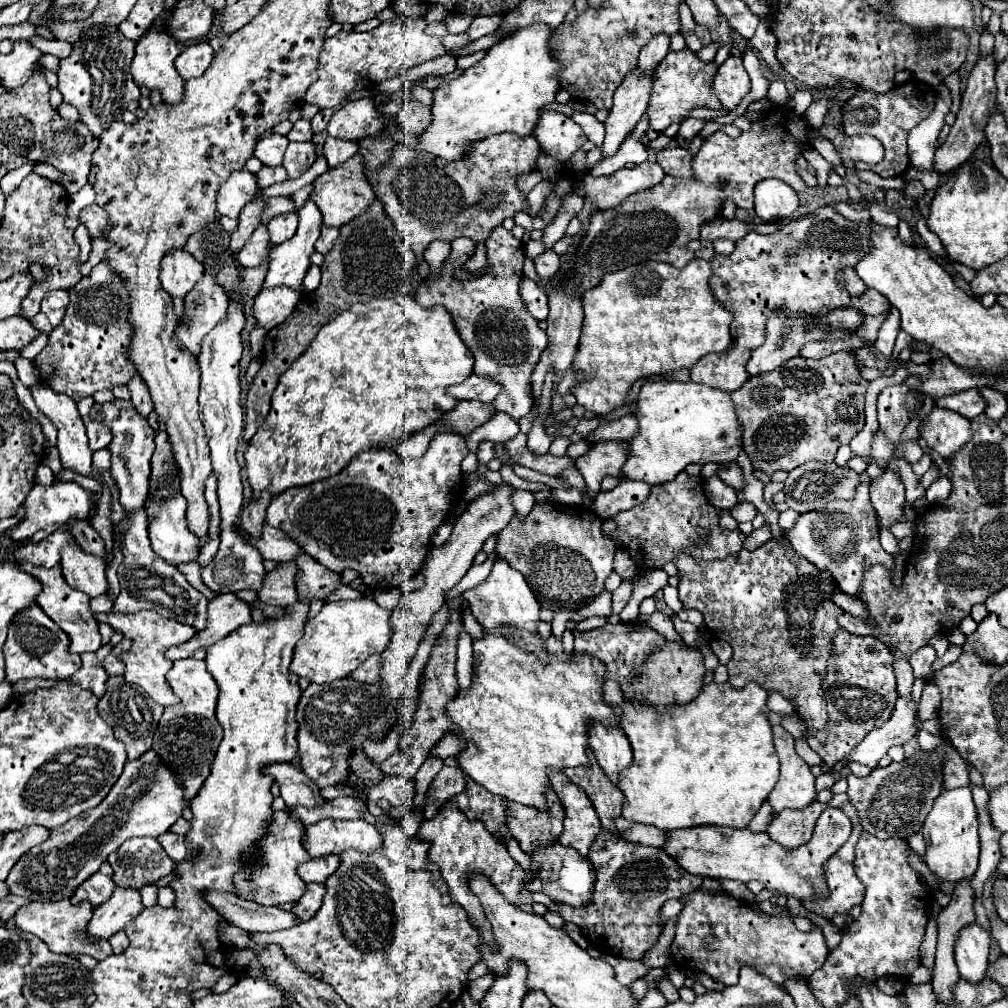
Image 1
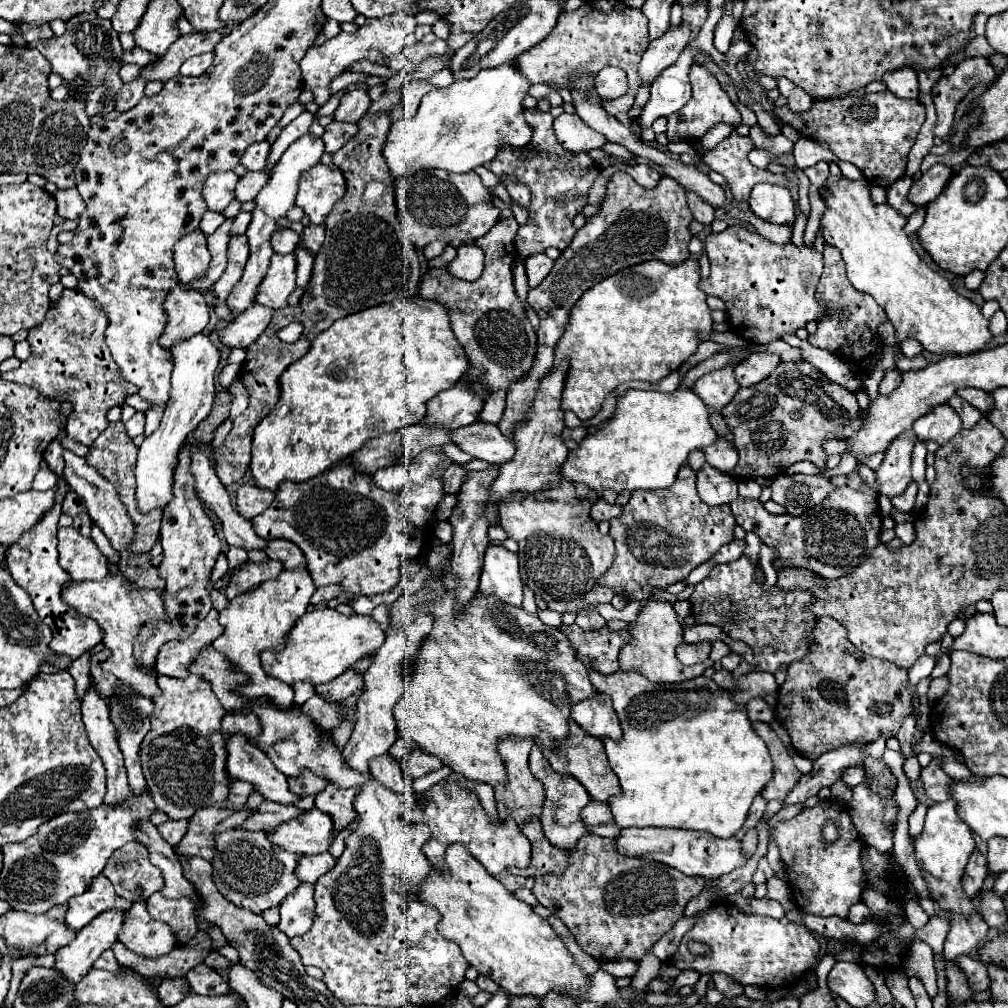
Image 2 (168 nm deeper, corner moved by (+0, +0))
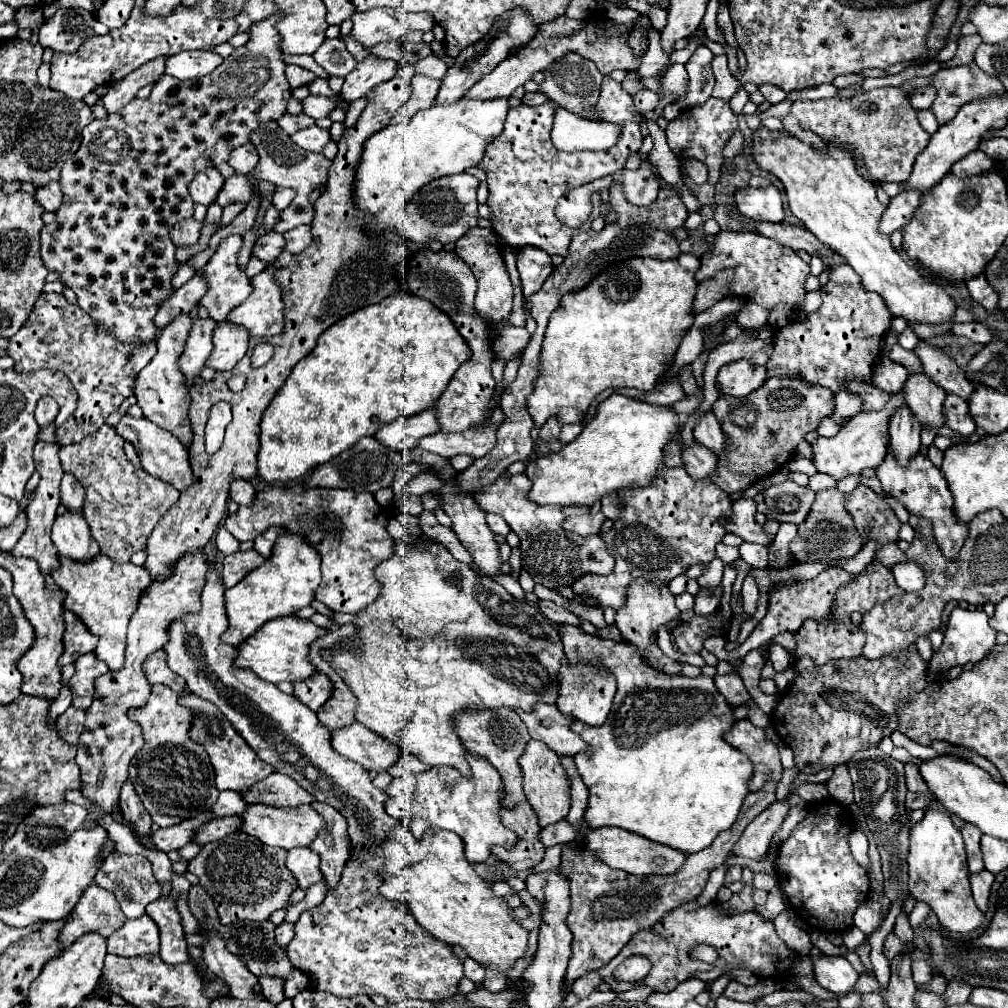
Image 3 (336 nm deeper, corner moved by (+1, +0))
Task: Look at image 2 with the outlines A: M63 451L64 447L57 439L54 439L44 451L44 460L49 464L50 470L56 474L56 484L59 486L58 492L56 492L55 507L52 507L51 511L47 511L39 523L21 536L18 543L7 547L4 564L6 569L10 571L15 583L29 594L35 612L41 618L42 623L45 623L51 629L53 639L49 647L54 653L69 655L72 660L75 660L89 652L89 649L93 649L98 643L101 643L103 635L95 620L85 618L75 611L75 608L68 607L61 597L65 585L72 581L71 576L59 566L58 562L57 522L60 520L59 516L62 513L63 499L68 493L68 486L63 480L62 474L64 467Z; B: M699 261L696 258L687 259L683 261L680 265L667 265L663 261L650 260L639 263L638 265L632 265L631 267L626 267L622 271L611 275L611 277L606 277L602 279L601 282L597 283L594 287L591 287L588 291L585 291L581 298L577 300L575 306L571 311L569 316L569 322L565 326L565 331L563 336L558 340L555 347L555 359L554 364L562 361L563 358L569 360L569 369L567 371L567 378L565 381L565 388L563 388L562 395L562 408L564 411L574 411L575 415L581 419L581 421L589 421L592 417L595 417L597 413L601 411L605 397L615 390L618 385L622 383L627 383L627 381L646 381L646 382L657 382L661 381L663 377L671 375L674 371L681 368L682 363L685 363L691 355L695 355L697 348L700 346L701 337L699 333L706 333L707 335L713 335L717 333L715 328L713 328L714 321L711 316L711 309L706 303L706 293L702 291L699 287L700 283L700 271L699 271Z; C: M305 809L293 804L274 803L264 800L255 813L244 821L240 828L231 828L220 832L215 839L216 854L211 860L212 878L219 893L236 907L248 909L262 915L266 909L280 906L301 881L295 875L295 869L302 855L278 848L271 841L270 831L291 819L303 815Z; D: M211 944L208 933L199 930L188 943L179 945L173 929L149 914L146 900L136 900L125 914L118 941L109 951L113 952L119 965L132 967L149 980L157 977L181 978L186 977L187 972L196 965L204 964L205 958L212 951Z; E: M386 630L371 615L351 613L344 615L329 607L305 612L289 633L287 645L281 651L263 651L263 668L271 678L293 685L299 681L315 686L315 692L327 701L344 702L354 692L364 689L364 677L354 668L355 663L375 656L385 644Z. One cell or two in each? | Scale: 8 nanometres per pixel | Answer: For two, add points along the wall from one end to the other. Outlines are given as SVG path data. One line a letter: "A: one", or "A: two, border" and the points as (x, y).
A: one
B: one
C: two, border (240, 828), (244, 827), (249, 830), (265, 830), (269, 832)
D: two, border (118, 941), (120, 940), (131, 951), (141, 957), (149, 958), (161, 956), (178, 945)
E: two, border (353, 668), (348, 668), (334, 678), (315, 686)

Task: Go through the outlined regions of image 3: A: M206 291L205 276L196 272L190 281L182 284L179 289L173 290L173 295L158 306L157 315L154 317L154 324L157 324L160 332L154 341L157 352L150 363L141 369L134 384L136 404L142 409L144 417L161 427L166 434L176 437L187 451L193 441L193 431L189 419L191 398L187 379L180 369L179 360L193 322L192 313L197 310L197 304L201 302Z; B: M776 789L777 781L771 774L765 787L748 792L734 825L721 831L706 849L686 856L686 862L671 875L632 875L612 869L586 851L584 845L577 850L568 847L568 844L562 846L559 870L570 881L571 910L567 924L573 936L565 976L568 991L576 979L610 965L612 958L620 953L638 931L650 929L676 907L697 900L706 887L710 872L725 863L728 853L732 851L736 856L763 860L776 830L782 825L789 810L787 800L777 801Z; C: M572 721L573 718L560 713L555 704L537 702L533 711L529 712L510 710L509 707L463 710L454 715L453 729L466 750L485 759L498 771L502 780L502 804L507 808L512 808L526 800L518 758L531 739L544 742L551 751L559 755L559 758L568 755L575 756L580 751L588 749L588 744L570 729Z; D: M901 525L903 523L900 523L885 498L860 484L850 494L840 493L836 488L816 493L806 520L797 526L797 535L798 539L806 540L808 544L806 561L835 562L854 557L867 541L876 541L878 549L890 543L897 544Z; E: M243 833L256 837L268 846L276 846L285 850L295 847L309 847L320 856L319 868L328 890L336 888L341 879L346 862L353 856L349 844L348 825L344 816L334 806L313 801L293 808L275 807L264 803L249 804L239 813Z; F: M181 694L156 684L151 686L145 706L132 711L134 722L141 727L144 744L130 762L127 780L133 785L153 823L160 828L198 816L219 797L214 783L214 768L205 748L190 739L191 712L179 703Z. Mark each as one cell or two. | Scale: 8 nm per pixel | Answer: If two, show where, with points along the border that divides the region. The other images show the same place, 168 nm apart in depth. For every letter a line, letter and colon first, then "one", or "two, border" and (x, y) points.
A: two, border (191, 314), (179, 314), (160, 333)
B: two, border (776, 800), (760, 812), (743, 829), (731, 850)
C: two, border (517, 710), (517, 715), (525, 724), (531, 738)
D: two, border (848, 494), (843, 503), (843, 508), (851, 517), (854, 527), (865, 541)
E: two, border (311, 804), (323, 819), (324, 824), (313, 837), (309, 846)
F: one

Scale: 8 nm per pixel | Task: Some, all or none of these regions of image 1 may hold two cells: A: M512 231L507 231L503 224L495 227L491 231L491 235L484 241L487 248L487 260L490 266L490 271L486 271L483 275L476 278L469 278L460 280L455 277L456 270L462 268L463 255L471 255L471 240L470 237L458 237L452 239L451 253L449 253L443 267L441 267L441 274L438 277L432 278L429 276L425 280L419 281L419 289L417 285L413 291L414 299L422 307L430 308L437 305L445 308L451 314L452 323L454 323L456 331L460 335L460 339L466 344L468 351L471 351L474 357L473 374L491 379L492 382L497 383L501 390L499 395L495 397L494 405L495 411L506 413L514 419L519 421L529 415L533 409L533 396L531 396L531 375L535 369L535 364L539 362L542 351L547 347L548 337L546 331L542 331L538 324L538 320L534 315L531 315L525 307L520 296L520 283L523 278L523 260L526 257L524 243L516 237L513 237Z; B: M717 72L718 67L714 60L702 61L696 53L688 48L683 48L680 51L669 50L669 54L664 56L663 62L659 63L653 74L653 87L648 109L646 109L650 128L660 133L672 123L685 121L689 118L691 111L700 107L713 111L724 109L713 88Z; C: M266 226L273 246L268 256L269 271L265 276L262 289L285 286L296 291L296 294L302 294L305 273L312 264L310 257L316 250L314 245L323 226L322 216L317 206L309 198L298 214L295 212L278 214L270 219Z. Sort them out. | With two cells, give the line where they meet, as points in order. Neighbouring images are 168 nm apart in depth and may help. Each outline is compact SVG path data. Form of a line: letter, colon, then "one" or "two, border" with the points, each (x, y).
A: one
B: one
C: two, border (298, 214), (294, 234), (286, 241), (273, 245)

